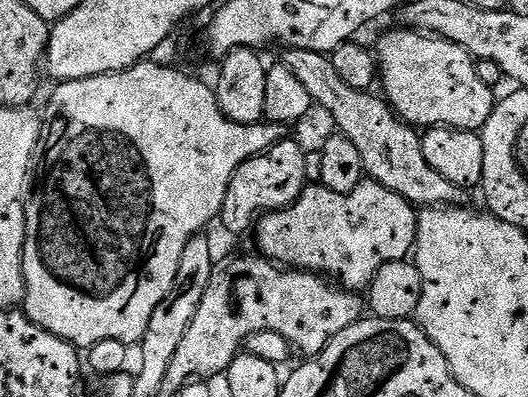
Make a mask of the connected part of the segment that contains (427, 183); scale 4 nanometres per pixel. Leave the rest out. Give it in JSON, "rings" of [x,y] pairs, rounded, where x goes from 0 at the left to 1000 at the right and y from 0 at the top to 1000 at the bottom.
{"rings":[[[545,121],[532,136],[530,159],[553,176],[563,202],[576,207],[576,227],[583,227],[589,254],[600,270],[604,262],[625,290],[627,307],[640,320],[634,325],[646,343],[674,365],[682,408],[689,408],[689,428],[699,451],[758,489],[758,499],[794,526],[875,519],[884,511],[884,476],[864,469],[864,458],[848,458],[848,448],[826,438],[826,428],[811,418],[797,340],[758,300],[722,239],[708,242],[706,229],[667,227],[667,217],[659,217],[659,207],[636,186],[623,139],[566,121]]]}

